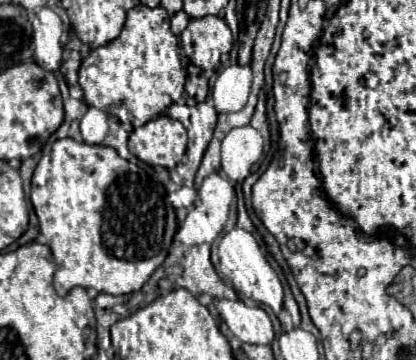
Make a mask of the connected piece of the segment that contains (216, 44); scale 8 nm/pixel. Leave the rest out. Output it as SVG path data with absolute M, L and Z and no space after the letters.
M219 17L191 19L179 39L189 61L203 71L215 71L221 54L229 52L234 44L232 32Z

